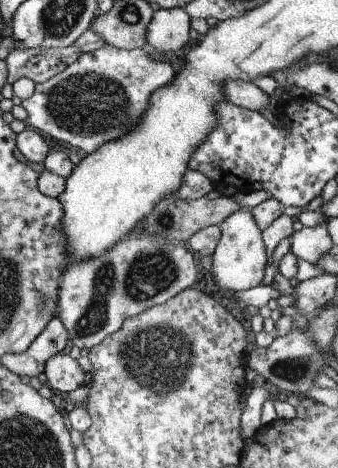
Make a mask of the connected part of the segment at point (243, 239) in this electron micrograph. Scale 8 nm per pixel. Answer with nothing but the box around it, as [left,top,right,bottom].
[211,208,269,292]

